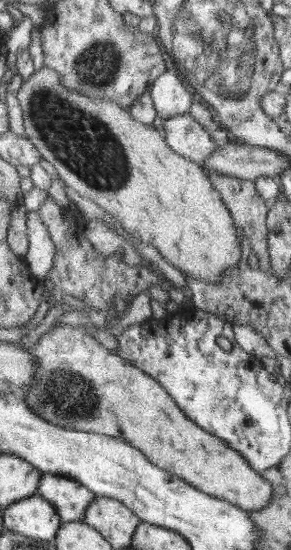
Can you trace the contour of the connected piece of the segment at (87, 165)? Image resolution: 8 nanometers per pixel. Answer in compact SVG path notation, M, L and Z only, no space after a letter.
M42 65L38 72L29 76L16 94L16 98L22 108L27 138L35 144L35 147L43 154L45 160L53 164L61 180L69 189L74 189L84 199L90 199L95 202L97 206L105 210L117 221L120 221L127 232L135 235L142 242L155 247L173 267L176 267L181 272L187 272L189 276L199 278L199 280L221 282L221 278L223 278L223 274L225 274L227 270L237 268L237 266L241 265L243 250L241 250L240 238L237 236L237 225L235 224L231 210L229 210L228 205L224 202L222 194L215 188L211 177L209 177L208 172L203 166L181 155L181 153L175 151L172 146L168 144L165 133L161 134L161 132L159 132L157 128L153 128L151 124L144 124L139 120L135 120L130 109L123 109L118 103L112 102L110 99L91 99L81 95L79 92L65 88L60 82L59 74L44 65Z

